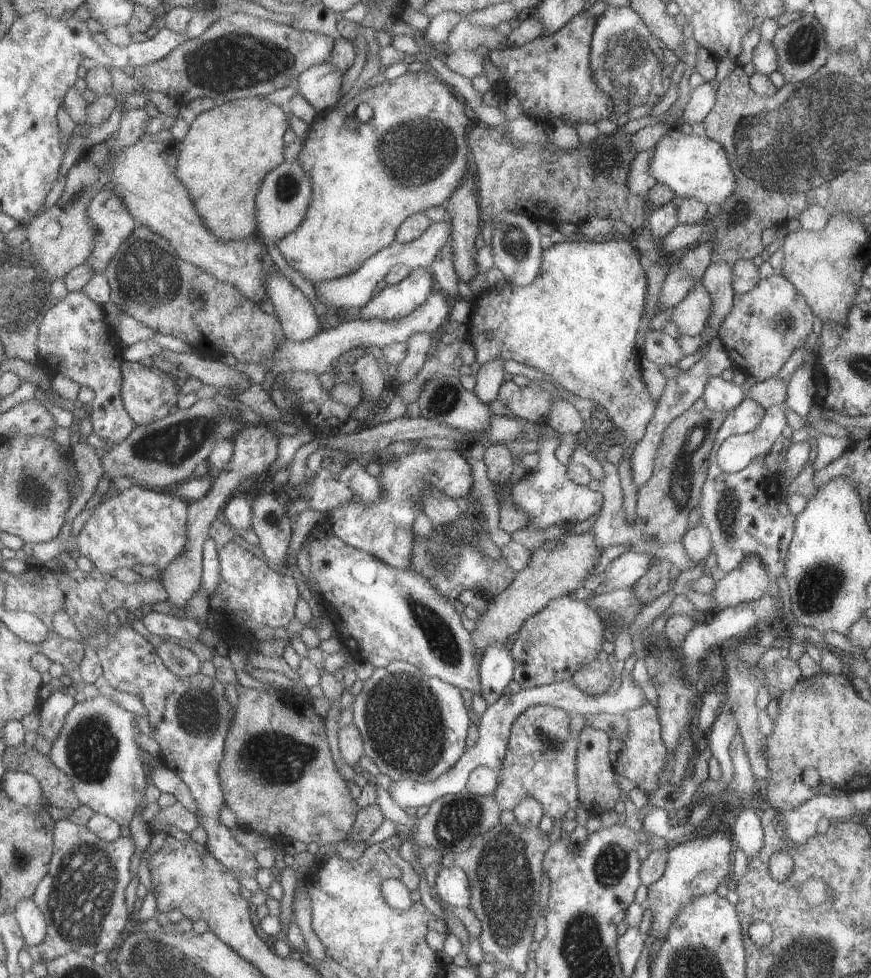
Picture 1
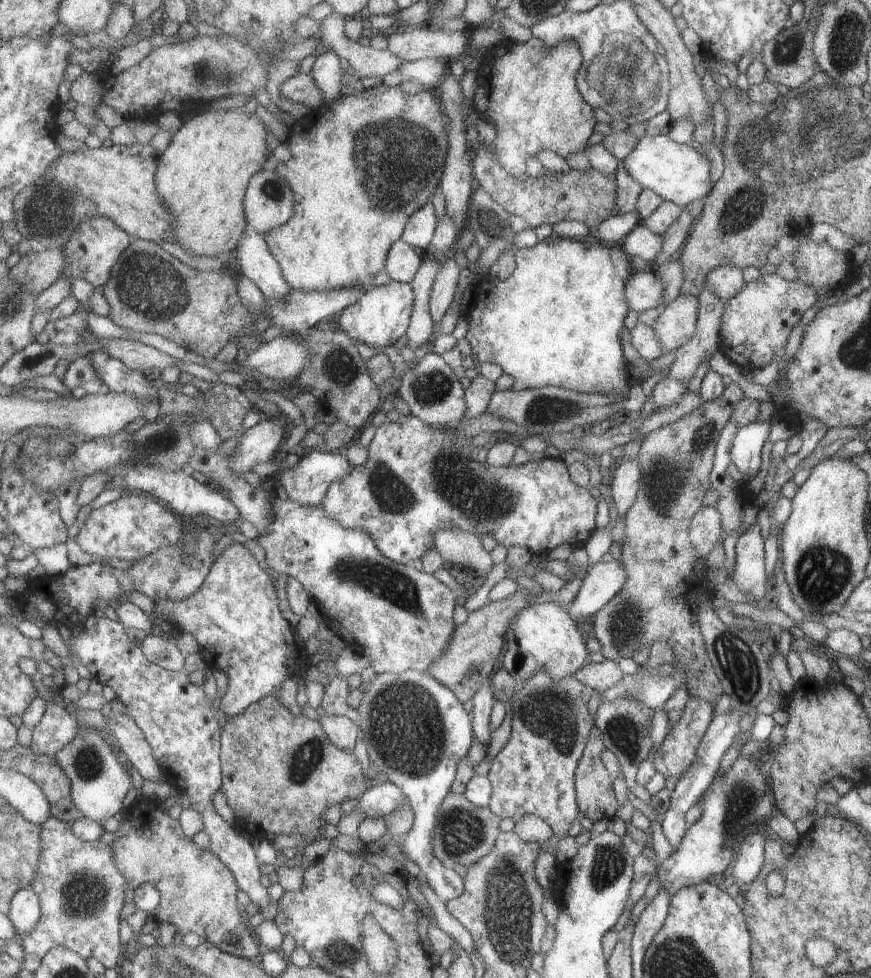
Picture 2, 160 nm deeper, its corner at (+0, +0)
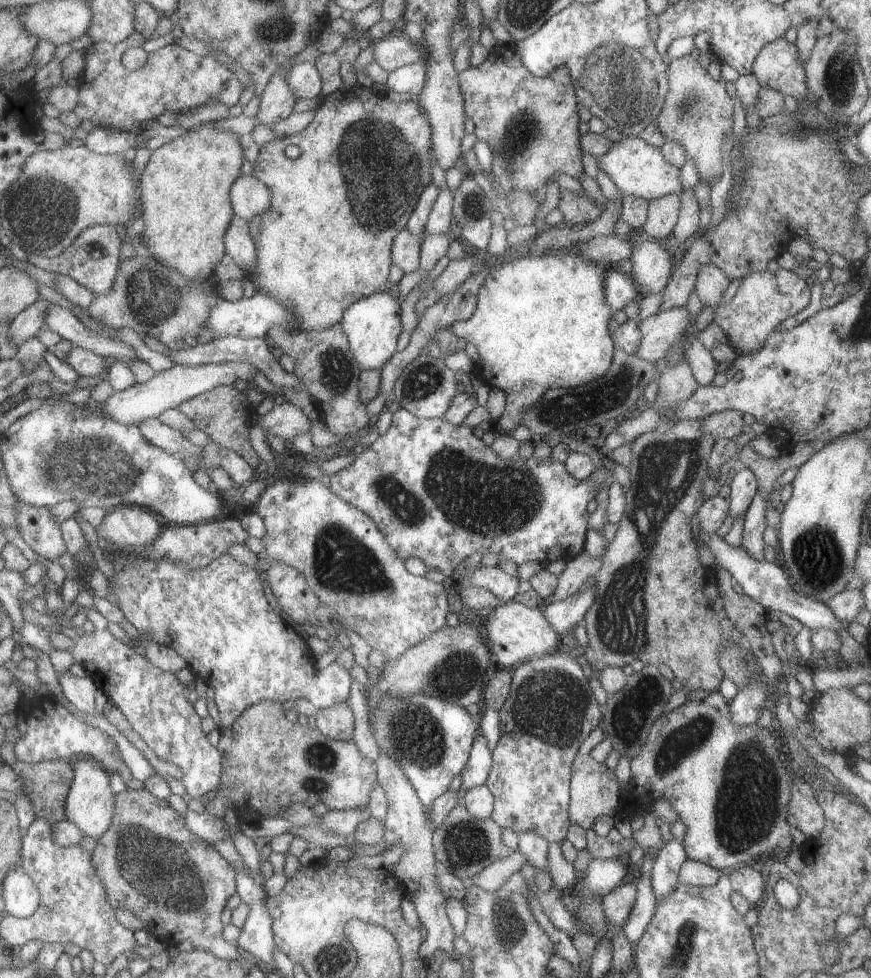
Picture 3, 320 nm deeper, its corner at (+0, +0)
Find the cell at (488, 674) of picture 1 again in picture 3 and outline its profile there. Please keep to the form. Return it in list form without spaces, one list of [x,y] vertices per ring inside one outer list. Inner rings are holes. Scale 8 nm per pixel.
[[[477,731],[473,741],[468,761],[460,772],[460,790],[467,792],[470,788],[485,784],[492,763],[492,753],[486,747],[484,737]]]

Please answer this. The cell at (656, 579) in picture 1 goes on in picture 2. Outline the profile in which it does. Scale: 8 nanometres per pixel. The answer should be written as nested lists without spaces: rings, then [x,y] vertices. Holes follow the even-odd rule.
[[[731,381],[724,386],[716,399],[704,401],[695,410],[657,430],[646,434],[640,443],[638,465],[640,479],[633,504],[625,511],[624,537],[621,553],[618,557],[625,571],[625,582],[621,588],[593,614],[593,636],[600,644],[600,653],[604,660],[618,661],[631,658],[633,652],[650,647],[655,641],[665,641],[673,653],[673,662],[680,663],[686,669],[687,694],[715,704],[723,689],[714,668],[704,651],[704,640],[698,623],[700,595],[708,588],[699,584],[696,568],[696,554],[690,541],[689,529],[691,517],[702,507],[705,494],[710,491],[709,473],[714,461],[714,448],[720,430],[730,420],[734,405],[742,398],[739,386]]]

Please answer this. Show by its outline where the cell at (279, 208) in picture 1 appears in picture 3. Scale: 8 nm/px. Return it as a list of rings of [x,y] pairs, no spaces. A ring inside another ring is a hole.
[[[241,175],[232,186],[232,203],[236,214],[250,222],[253,217],[268,213],[268,210],[272,209],[272,192],[256,176]]]

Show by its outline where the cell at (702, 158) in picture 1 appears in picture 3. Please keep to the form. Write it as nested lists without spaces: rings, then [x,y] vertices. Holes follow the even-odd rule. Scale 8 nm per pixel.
[[[623,136],[619,141],[613,141],[610,150],[596,158],[596,166],[611,179],[623,197],[631,195],[649,202],[666,194],[681,192],[677,179],[679,169],[665,162],[659,148],[649,146],[639,137]]]

